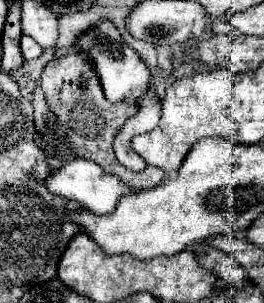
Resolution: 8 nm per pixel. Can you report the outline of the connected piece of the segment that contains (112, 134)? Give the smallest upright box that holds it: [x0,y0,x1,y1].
[40,53,164,189]

